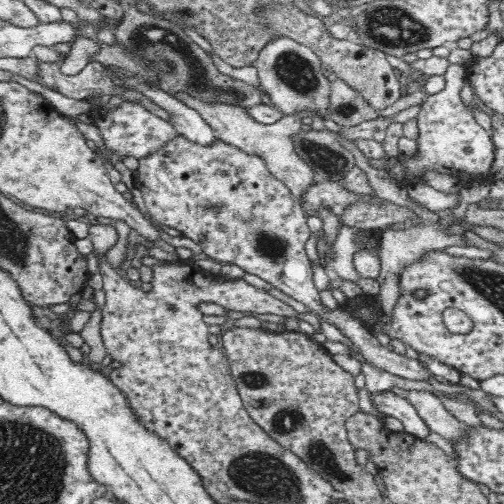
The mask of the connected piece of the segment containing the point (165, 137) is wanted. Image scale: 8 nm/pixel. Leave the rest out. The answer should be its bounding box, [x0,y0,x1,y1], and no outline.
[88,102,178,160]

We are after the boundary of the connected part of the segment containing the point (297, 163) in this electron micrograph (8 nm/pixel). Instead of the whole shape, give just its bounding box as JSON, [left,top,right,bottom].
[176,95,313,198]

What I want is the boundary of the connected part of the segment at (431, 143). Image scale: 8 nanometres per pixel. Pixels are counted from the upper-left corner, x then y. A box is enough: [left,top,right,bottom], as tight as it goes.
[396,64,497,182]

